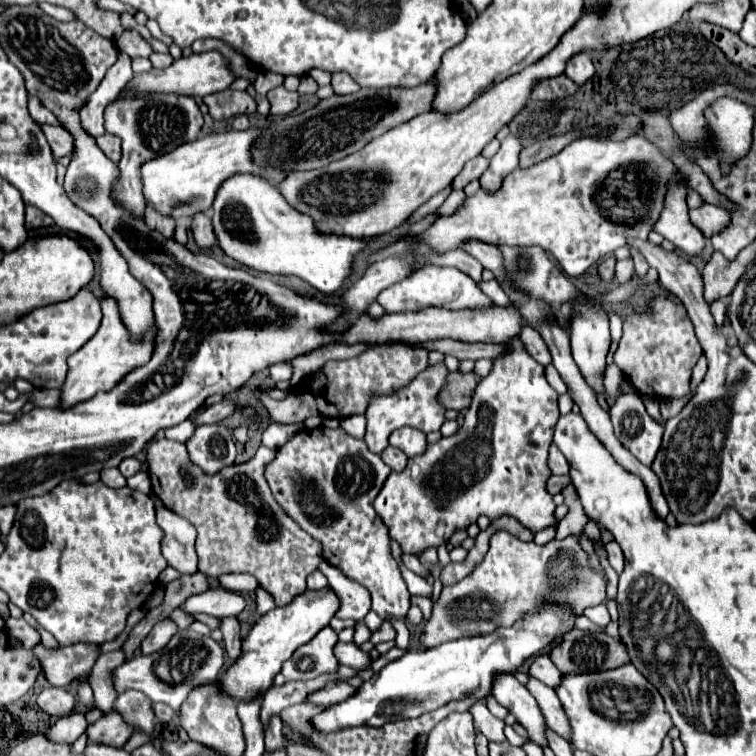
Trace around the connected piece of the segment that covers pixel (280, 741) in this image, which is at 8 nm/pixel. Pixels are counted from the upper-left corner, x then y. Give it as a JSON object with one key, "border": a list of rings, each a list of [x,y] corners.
{"border":[[[272,717],[272,725],[268,725],[268,733],[264,733],[266,751],[274,753],[284,747],[284,735],[282,735],[282,721],[280,717]]]}

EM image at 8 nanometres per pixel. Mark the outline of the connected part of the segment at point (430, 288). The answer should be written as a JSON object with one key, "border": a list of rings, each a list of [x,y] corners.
{"border":[[[428,265],[420,269],[420,273],[412,273],[410,277],[398,281],[396,285],[390,285],[384,289],[376,301],[388,311],[388,313],[402,313],[402,311],[416,311],[416,309],[426,309],[426,307],[442,307],[442,309],[488,309],[494,303],[490,297],[482,293],[478,283],[474,283],[466,273],[462,273],[456,267],[438,267],[438,265]]]}

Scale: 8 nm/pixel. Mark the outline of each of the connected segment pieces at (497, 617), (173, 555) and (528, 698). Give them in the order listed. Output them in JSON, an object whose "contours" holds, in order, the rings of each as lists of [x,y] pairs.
{"contours":[[[[496,531],[490,537],[490,549],[484,557],[484,561],[460,583],[454,587],[444,587],[440,593],[440,599],[434,603],[432,617],[426,621],[422,629],[422,641],[426,647],[436,647],[444,641],[452,639],[464,639],[464,637],[478,637],[492,633],[494,629],[500,627],[512,627],[520,617],[526,617],[528,613],[534,613],[538,605],[568,605],[572,613],[582,615],[586,607],[594,607],[606,601],[606,581],[604,575],[590,565],[588,553],[580,545],[580,537],[568,535],[566,539],[558,541],[552,539],[546,545],[536,545],[536,543],[524,543],[518,537],[506,533],[506,531]]],[[[165,506],[156,509],[156,519],[158,525],[164,529],[162,555],[168,561],[168,565],[178,569],[180,573],[196,573],[198,561],[195,551],[195,527]]],[[[498,673],[494,677],[492,695],[500,705],[504,705],[510,713],[514,713],[518,721],[528,729],[530,741],[534,741],[540,747],[546,745],[546,737],[544,737],[546,723],[536,705],[536,699],[512,673]]]]}

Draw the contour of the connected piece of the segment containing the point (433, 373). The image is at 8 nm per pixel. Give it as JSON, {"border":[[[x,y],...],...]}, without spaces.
{"border":[[[444,363],[436,365],[436,367],[428,367],[424,369],[424,373],[420,373],[410,385],[398,389],[392,397],[376,397],[370,401],[368,409],[366,409],[366,419],[368,419],[368,427],[366,427],[366,445],[372,453],[382,453],[388,447],[388,437],[394,429],[400,427],[416,427],[424,433],[430,431],[438,431],[440,425],[444,423],[444,407],[440,403],[436,403],[436,395],[440,393],[442,385],[446,381],[446,367]]]}

